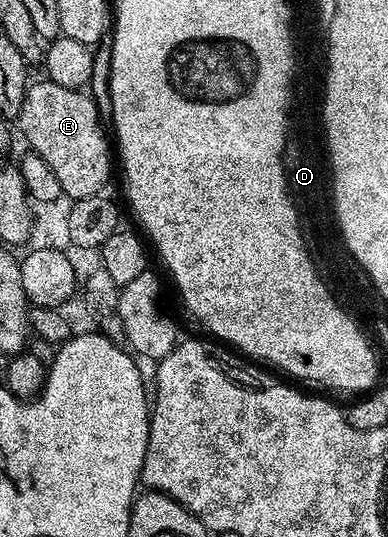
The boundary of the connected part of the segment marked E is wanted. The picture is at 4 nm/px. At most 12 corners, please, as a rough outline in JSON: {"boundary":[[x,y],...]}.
{"boundary":[[32,81],[17,125],[68,199],[100,193],[111,154],[82,90]]}

